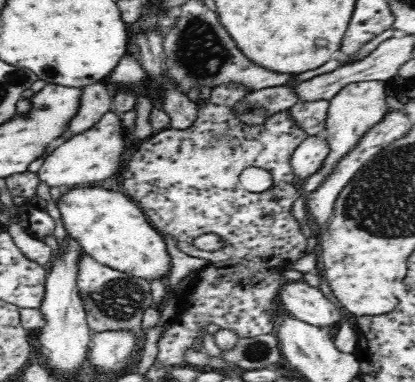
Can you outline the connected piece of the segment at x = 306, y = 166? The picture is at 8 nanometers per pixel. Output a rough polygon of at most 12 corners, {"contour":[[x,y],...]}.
{"contour":[[325,134],[309,136],[293,153],[295,175],[321,167],[329,146]]}

